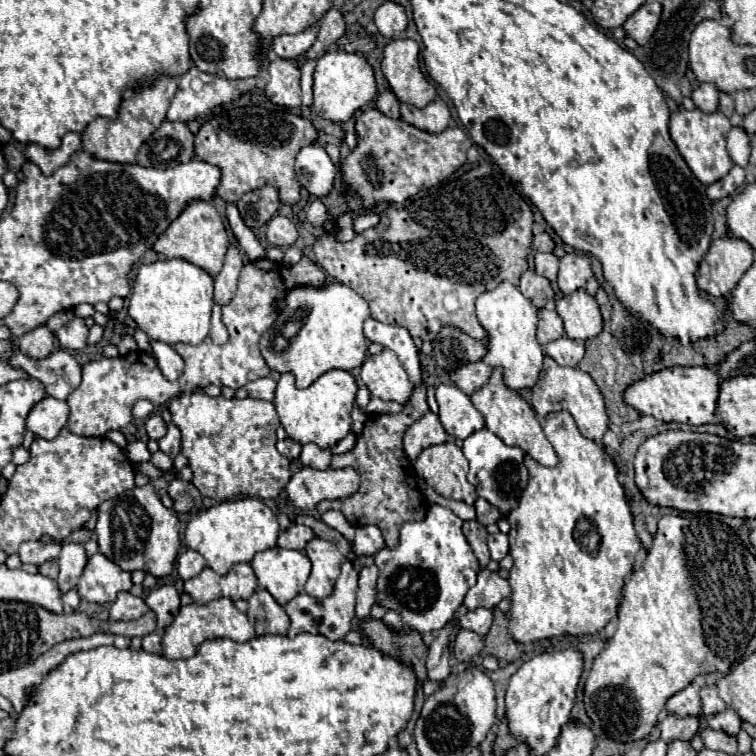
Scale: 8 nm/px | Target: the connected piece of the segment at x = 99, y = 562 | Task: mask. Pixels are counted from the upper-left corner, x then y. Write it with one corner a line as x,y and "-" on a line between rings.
96,552
88,558
84,568
84,584
78,584
78,590
88,602
114,602
116,594
132,588
132,574
124,572
118,564
112,564
102,552

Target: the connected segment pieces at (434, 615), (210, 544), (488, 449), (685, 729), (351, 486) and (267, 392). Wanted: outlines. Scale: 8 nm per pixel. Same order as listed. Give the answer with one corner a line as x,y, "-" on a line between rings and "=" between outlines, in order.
438,504
430,506
430,510
422,522
404,524
400,530
398,546
396,548
382,548
374,556
374,560
380,570
378,604
400,612
404,622
422,634
432,632
432,630
440,630
452,620
452,616
460,608
468,588
476,584
476,572
480,568
472,548
468,546
468,542
462,534
462,520
454,512
450,512
448,508
442,508
=
242,498
242,500
228,500
228,502
220,502
208,510
200,510
196,514
192,514
184,538
186,544
200,552
208,566
218,572
218,574
226,574
232,564
238,562
252,562
256,552
268,550
276,546
276,538
278,538
278,522
274,512
258,498
=
482,428
474,434
470,434
462,444
462,452
464,452
466,460
470,462
468,480
476,486
478,496
482,496
490,504
494,504
502,514
508,514
518,504
520,492
524,490
524,486
528,482
528,470
524,466
524,452
516,446
506,446
488,428
=
668,712
660,720
660,738
664,742
672,740
690,740
700,730
700,718
698,716
676,716
=
302,468
298,470
288,486
286,494
296,508
312,510
320,500
336,500
354,494
360,486
360,476
354,468
=
272,376
268,378
258,378
242,388
236,390
236,398
260,398
260,400
272,400
274,398
274,388
276,388
276,380

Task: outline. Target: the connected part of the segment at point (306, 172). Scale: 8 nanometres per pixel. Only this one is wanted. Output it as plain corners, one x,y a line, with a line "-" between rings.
310,144
296,156
296,176
312,196
322,198
332,190
336,166
322,146

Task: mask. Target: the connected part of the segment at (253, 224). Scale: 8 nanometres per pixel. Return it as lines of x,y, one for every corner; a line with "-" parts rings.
264,186
264,188
244,194
236,202
236,206
248,228
262,228
278,212
282,202
278,196
278,188

